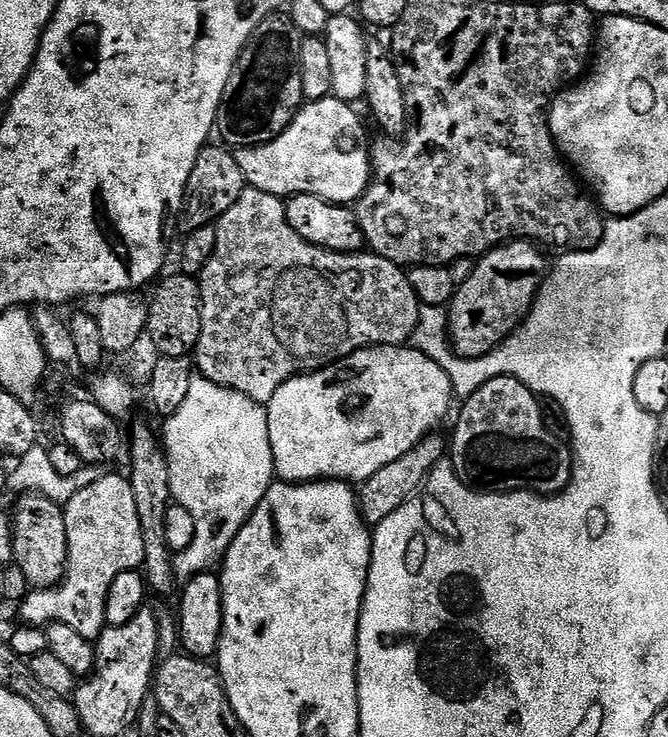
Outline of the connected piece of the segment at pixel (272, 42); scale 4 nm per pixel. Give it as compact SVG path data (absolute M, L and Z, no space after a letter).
M287 14L268 16L246 42L218 106L215 131L236 150L256 148L278 138L305 103L302 90L300 42L302 33Z

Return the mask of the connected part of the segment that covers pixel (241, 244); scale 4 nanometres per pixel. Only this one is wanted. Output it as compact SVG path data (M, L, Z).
M245 187L243 194L238 198L238 202L234 202L234 206L230 206L230 210L226 210L226 214L222 214L220 219L216 221L214 227L216 230L216 241L214 242L214 254L210 254L210 262L206 262L206 266L200 273L198 279L200 281L200 293L202 294L202 334L196 343L196 351L194 353L194 368L199 375L204 376L212 382L218 382L218 386L226 386L238 390L242 394L246 394L250 398L254 398L259 404L267 405L268 399L278 390L278 386L282 386L290 378L302 375L303 372L317 372L319 368L324 368L327 364L332 364L335 360L340 360L344 356L354 354L359 348L371 348L382 344L398 344L407 345L411 341L414 330L418 326L418 318L422 315L422 303L418 294L415 293L414 286L409 280L409 273L403 267L394 262L390 262L386 257L381 256L371 250L361 250L358 252L331 252L325 248L314 246L310 242L306 242L306 238L302 238L302 234L294 234L294 226L290 226L290 222L286 218L286 210L284 209L285 201L274 194L266 194L257 188Z

